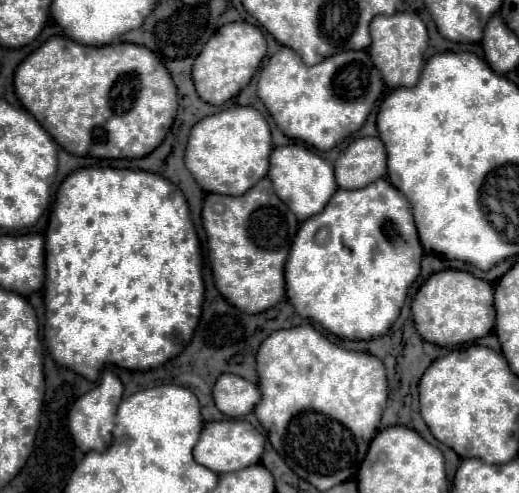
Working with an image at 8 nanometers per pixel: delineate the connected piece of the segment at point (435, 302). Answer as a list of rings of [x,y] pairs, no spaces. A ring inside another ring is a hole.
[[[443,270],[427,278],[411,302],[419,336],[439,346],[457,346],[487,336],[495,326],[493,284],[463,270]]]

